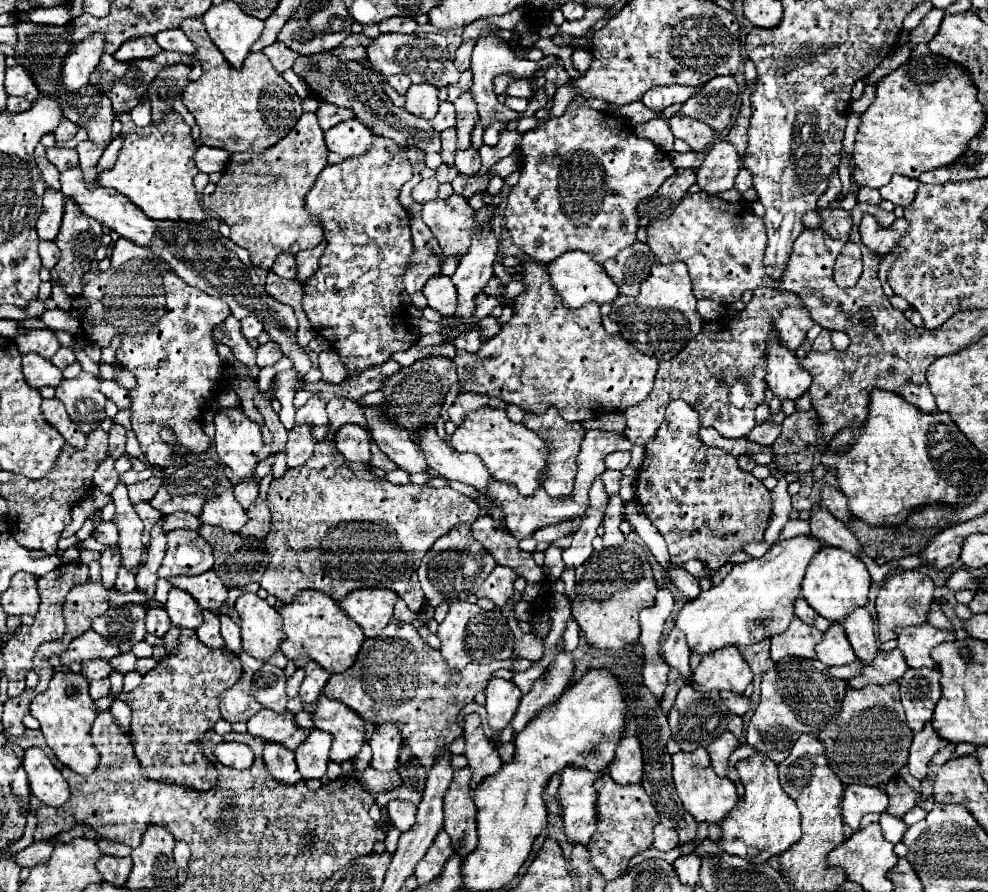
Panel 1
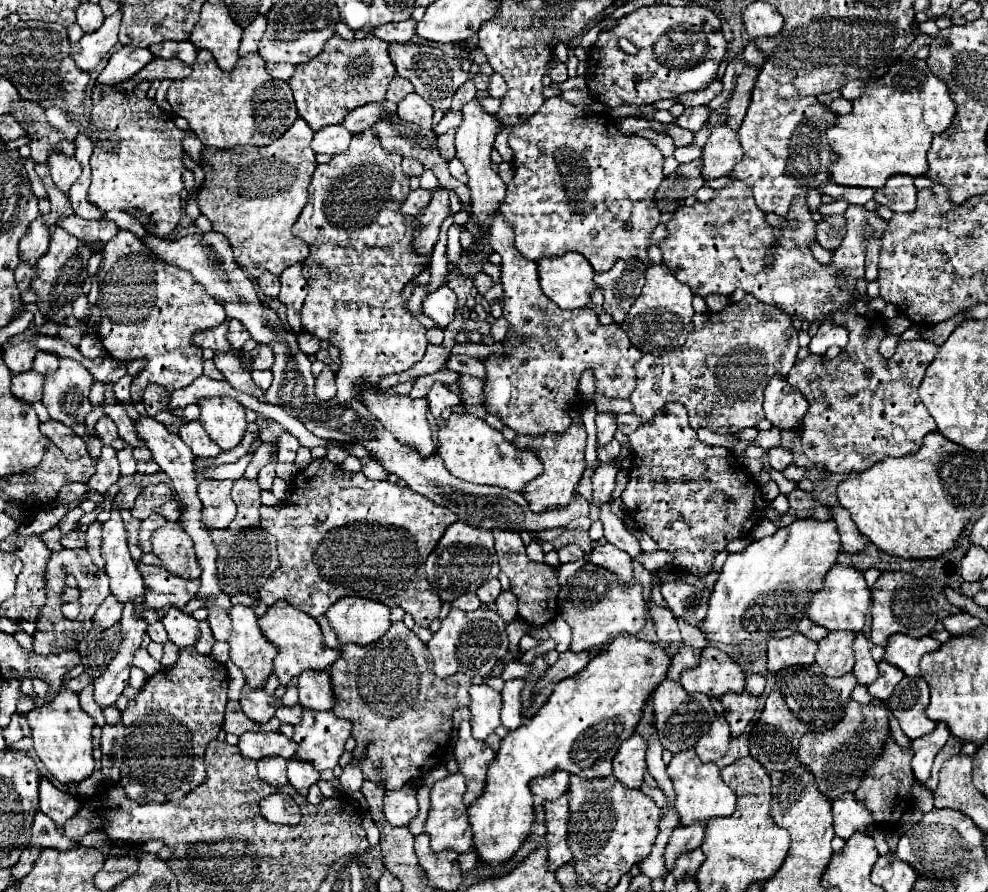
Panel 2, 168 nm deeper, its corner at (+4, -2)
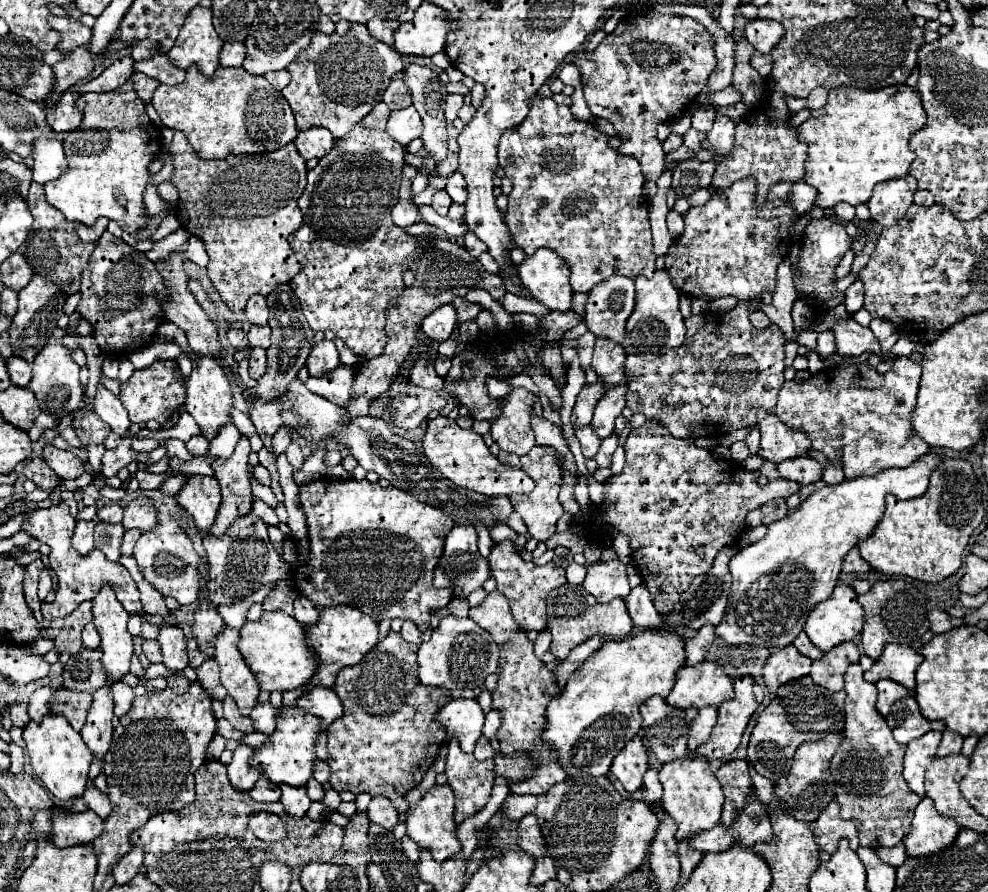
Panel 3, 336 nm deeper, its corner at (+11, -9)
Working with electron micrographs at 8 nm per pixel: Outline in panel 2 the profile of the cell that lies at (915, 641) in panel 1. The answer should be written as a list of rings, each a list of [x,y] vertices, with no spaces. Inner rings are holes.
[[[894,634],[892,638],[888,638],[884,660],[900,668],[908,676],[920,676],[920,658],[938,648],[940,642],[932,636],[914,638],[906,634]]]

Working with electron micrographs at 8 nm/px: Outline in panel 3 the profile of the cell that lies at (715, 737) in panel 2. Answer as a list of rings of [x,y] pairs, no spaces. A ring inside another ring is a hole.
[[[717,707],[699,709],[689,731],[689,751],[695,751],[697,745],[701,745],[711,735],[715,723],[717,723]]]

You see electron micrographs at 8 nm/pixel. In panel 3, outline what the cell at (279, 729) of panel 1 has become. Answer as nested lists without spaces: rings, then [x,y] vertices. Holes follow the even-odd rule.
[[[239,745],[233,753],[233,761],[227,765],[227,775],[235,791],[251,791],[255,781],[259,779],[257,771],[249,767],[249,755],[253,755],[253,749],[247,745]]]

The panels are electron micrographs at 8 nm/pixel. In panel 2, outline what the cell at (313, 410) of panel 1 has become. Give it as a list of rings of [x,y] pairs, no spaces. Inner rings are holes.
[[[326,366],[320,376],[316,378],[316,398],[318,400],[332,400],[336,396],[336,384],[334,384],[334,372],[330,366]]]

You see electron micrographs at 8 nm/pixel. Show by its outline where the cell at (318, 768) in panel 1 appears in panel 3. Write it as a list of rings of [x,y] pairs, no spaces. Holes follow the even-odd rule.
[[[281,787],[281,803],[287,815],[291,817],[303,817],[311,805],[311,799],[307,797],[305,787]]]

